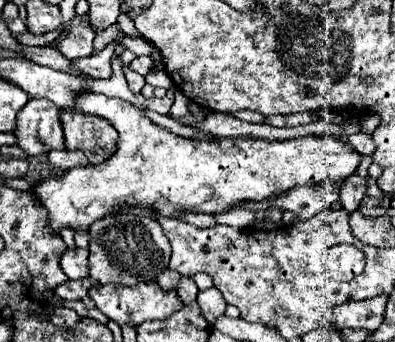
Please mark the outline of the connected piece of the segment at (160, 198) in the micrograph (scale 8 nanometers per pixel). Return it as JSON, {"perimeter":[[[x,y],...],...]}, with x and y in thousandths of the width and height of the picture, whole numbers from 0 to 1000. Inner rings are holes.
{"perimeter":[[[200,269],[190,281],[190,316],[200,327],[266,345],[301,386],[301,427],[296,444],[251,485],[225,480],[210,491],[180,491],[159,515],[129,515],[84,538],[78,567],[119,614],[119,655],[144,684],[159,667],[180,667],[185,678],[225,673],[225,655],[246,649],[251,637],[301,626],[306,602],[387,608],[397,632],[428,632],[443,643],[478,620],[559,626],[580,608],[595,608],[600,596],[615,596],[620,585],[681,585],[681,573],[706,573],[711,561],[732,561],[732,550],[767,538],[813,538],[813,526],[843,526],[858,538],[899,503],[914,468],[884,421],[853,415],[838,398],[767,398],[716,415],[656,404],[549,404],[529,415],[473,409],[392,368],[337,304],[235,269]]]}

